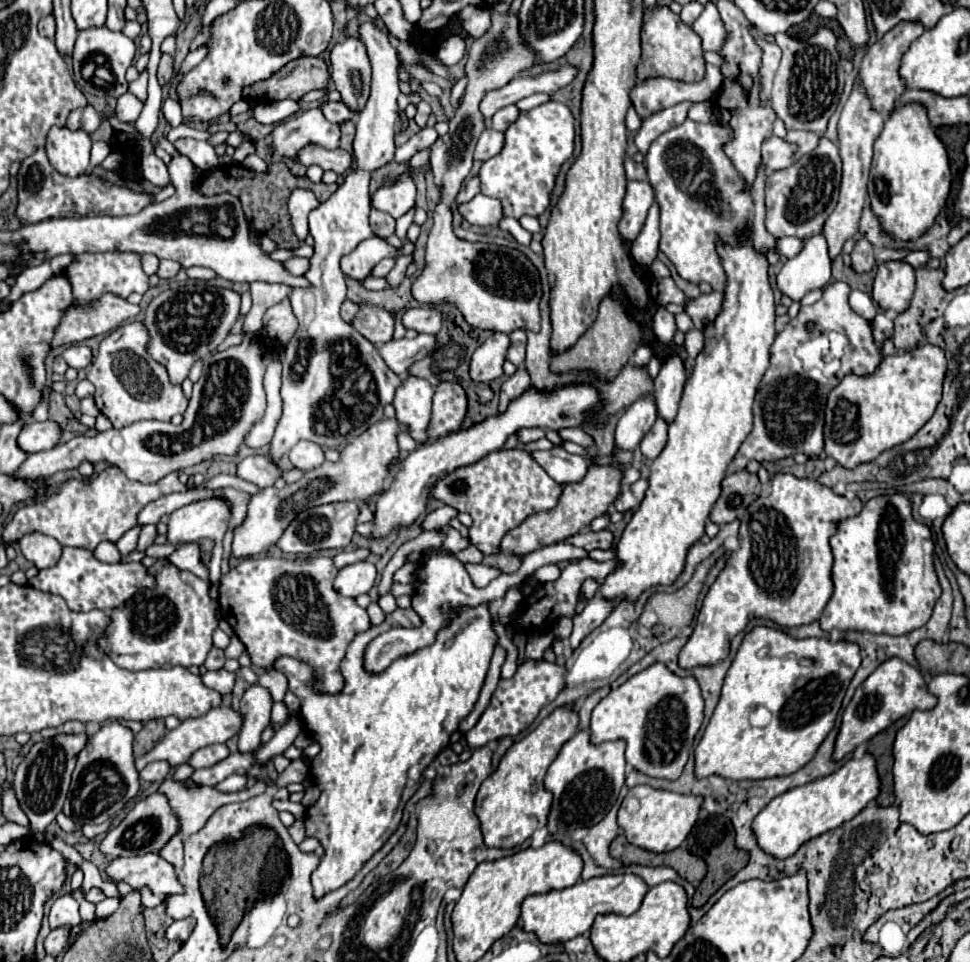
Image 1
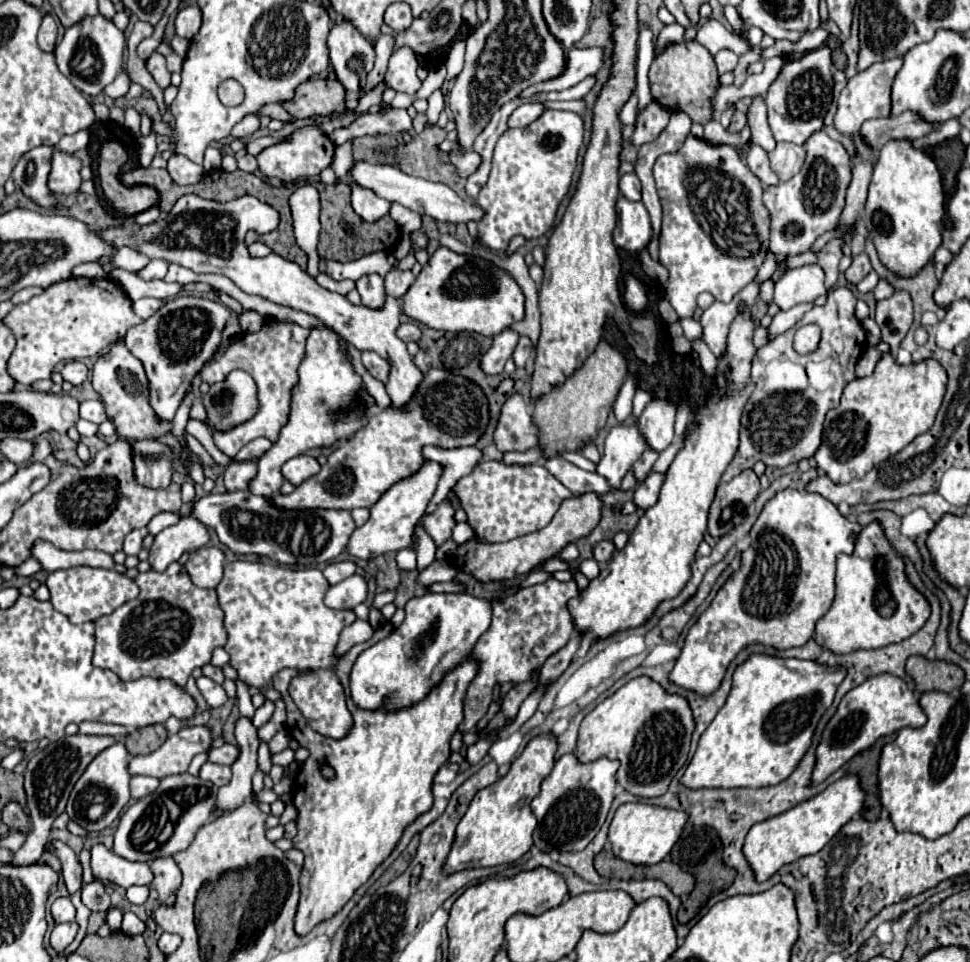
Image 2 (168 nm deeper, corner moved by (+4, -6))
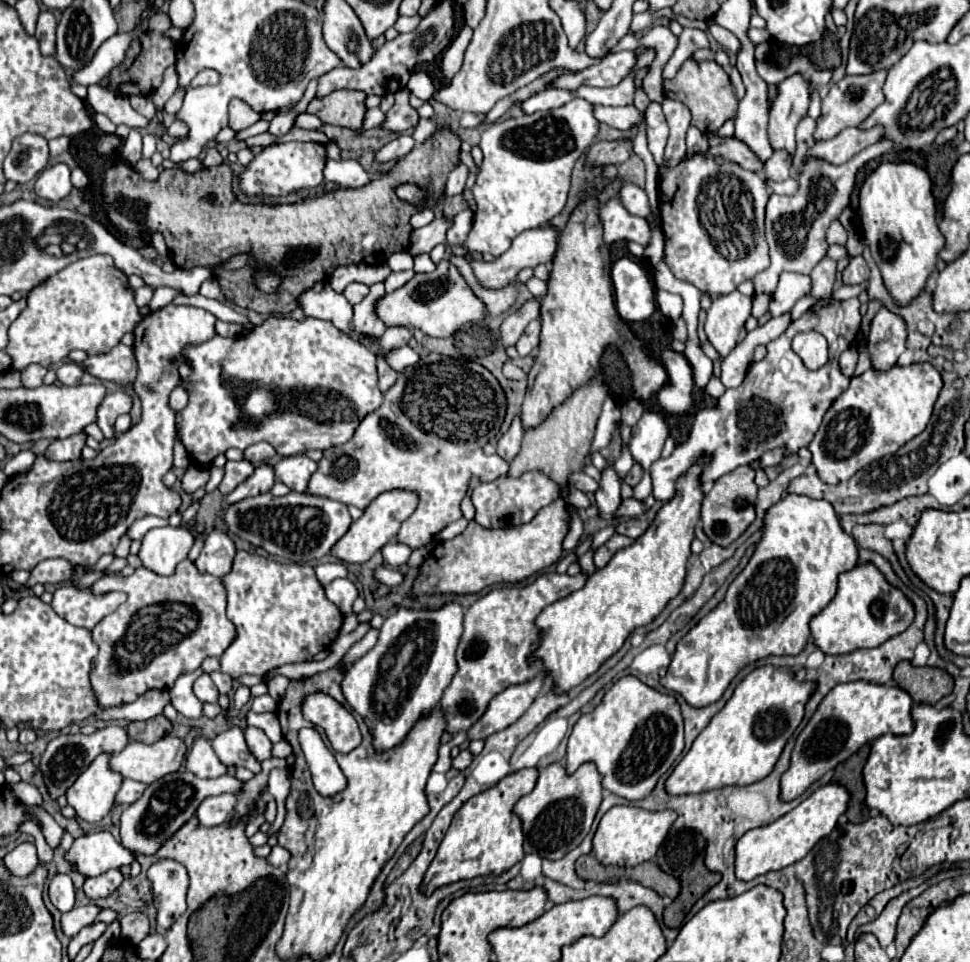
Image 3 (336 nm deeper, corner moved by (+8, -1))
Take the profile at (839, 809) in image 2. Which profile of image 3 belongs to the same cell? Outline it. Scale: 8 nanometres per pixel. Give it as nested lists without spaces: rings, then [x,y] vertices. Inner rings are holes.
[[[829,783],[813,791],[801,805],[797,805],[793,811],[779,817],[777,821],[747,831],[735,845],[735,877],[741,881],[751,881],[757,875],[779,871],[803,859],[819,839],[827,837],[833,831],[839,815],[843,815],[847,809],[847,801],[849,801],[847,789]]]

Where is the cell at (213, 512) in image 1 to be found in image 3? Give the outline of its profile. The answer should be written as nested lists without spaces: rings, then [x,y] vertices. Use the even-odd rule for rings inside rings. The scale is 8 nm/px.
[[[171,525],[151,529],[141,541],[139,559],[145,569],[157,575],[173,575],[177,563],[181,563],[193,547],[193,541],[195,537],[189,529]]]

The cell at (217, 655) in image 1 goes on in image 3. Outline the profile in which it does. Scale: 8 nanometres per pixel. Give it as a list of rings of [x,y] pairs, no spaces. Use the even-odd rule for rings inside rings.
[[[215,671],[215,673],[211,673],[211,679],[213,679],[213,683],[217,685],[217,689],[219,689],[221,695],[229,695],[229,693],[231,693],[231,689],[233,689],[233,679],[231,679],[229,675],[225,675],[225,673],[221,673],[221,671]]]

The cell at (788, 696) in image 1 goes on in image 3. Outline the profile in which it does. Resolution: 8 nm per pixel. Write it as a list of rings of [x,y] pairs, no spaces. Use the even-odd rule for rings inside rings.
[[[771,665],[753,669],[735,689],[727,705],[701,731],[689,753],[677,763],[665,781],[669,795],[689,795],[721,789],[727,785],[749,785],[767,777],[787,739],[803,719],[803,707],[815,691],[815,683],[795,681],[789,669]]]

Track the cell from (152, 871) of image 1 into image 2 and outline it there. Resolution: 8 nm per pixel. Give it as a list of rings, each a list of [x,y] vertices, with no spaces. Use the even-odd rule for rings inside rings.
[[[103,844],[91,848],[91,870],[97,880],[111,882],[121,888],[129,886],[149,886],[153,882],[153,872],[145,862],[129,862]]]

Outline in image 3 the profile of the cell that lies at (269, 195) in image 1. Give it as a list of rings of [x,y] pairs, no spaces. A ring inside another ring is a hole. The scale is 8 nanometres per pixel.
[[[437,127],[437,131],[421,145],[415,145],[411,153],[401,157],[397,165],[381,175],[379,179],[359,187],[359,189],[335,189],[331,193],[325,193],[315,199],[307,199],[303,203],[295,205],[243,205],[233,197],[231,191],[231,169],[223,163],[217,167],[201,167],[195,173],[187,173],[183,169],[163,169],[159,175],[159,181],[145,181],[131,165],[119,161],[113,167],[107,169],[103,179],[103,207],[113,221],[113,225],[127,237],[145,237],[151,233],[161,233],[169,253],[171,261],[179,269],[191,269],[191,267],[209,267],[213,271],[213,277],[225,291],[225,295],[235,301],[235,305],[253,309],[257,313],[267,315],[287,315],[293,309],[297,309],[297,295],[305,291],[305,287],[313,287],[313,283],[327,283],[331,273],[341,265],[351,263],[385,263],[393,253],[407,251],[411,243],[411,215],[413,211],[421,209],[433,209],[437,205],[437,199],[445,193],[445,179],[457,163],[461,153],[461,137],[453,133],[449,127]],[[401,183],[413,183],[421,189],[425,189],[427,197],[425,203],[419,207],[413,203],[405,203],[395,195],[395,187]],[[131,203],[141,203],[143,207],[143,219],[141,221],[127,221],[119,223],[119,215],[125,215],[123,209]],[[233,255],[249,255],[249,263],[241,269],[223,269],[221,263],[225,263]],[[257,267],[273,267],[277,275],[285,275],[281,279],[281,291],[265,295],[263,291],[257,291],[253,283],[253,275]]]

